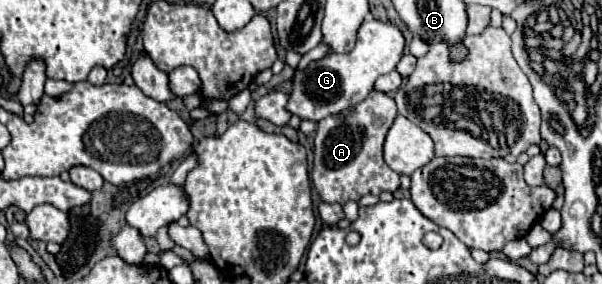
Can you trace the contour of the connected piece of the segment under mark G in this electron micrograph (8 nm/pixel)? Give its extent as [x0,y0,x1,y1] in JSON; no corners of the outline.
[285,20,405,122]

